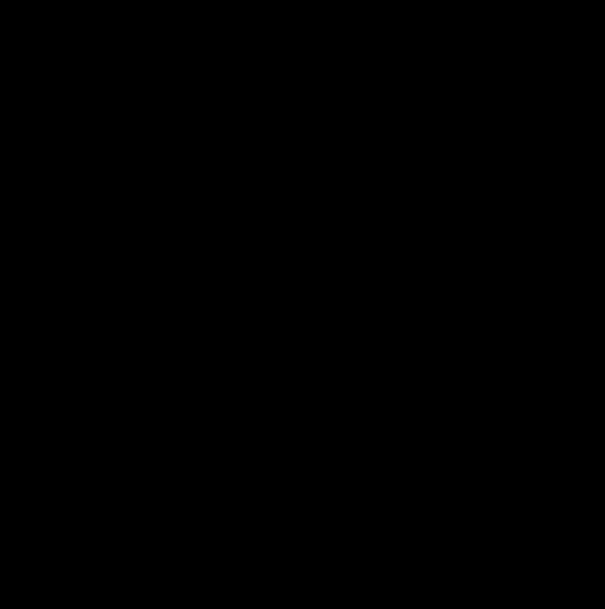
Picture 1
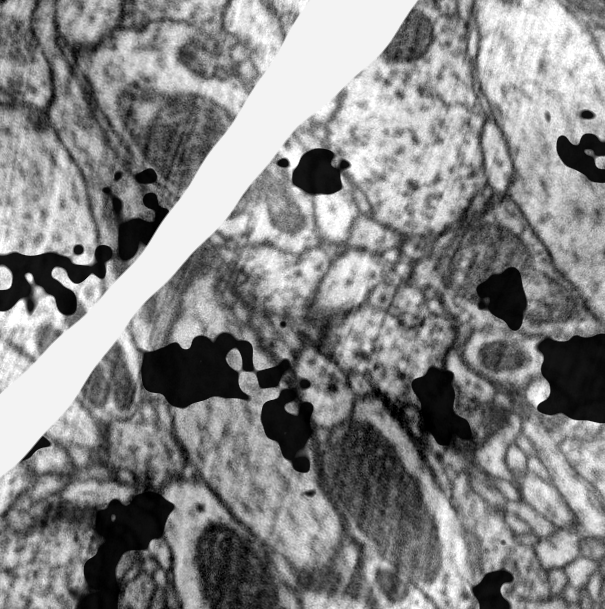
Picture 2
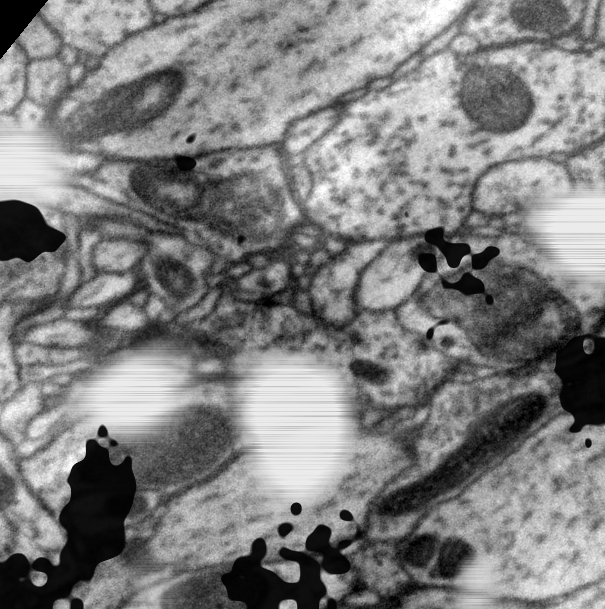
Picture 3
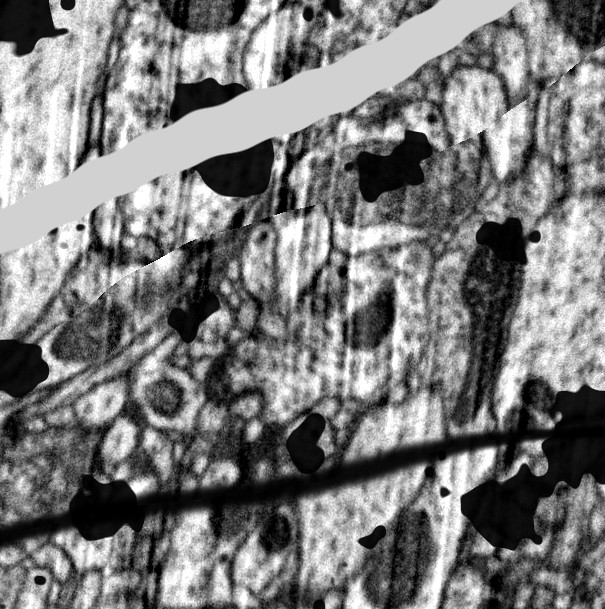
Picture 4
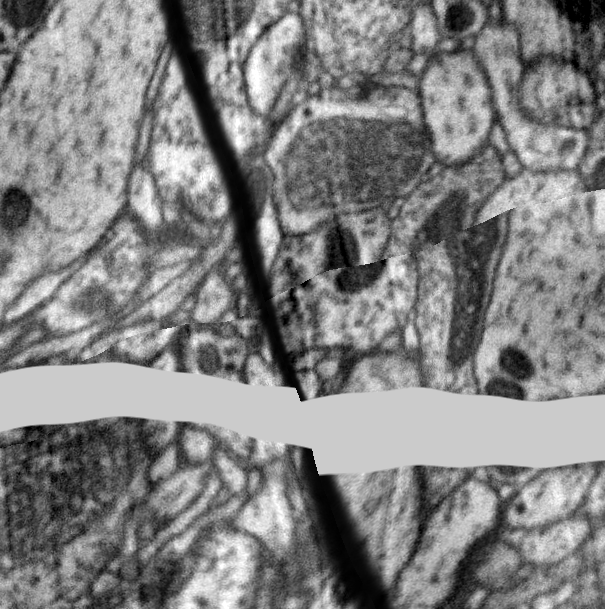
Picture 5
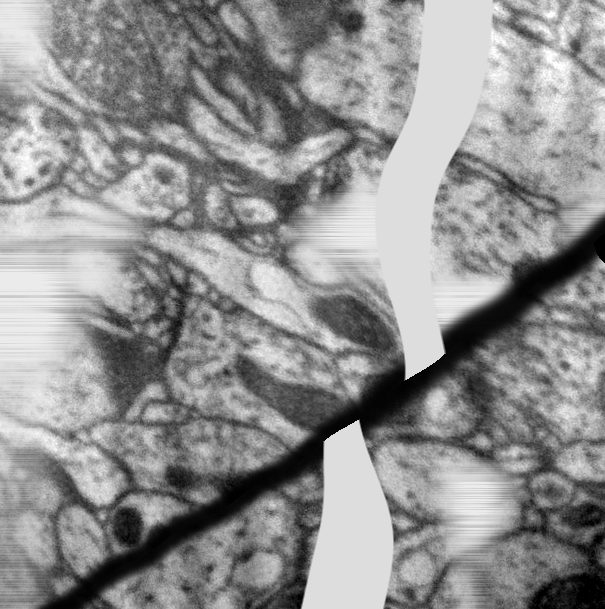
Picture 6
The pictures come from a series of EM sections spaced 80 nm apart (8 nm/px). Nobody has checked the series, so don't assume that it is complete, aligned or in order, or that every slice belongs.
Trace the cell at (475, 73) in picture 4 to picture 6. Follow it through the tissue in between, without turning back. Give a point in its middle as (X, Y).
(433, 481)

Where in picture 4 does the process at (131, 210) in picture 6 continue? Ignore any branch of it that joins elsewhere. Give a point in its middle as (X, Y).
(170, 398)

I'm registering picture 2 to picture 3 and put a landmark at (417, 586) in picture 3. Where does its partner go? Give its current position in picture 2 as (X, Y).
(104, 429)

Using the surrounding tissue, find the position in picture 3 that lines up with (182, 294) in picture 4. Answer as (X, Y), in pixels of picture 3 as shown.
(263, 234)

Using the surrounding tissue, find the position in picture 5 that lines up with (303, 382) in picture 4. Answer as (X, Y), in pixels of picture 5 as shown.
(293, 341)

